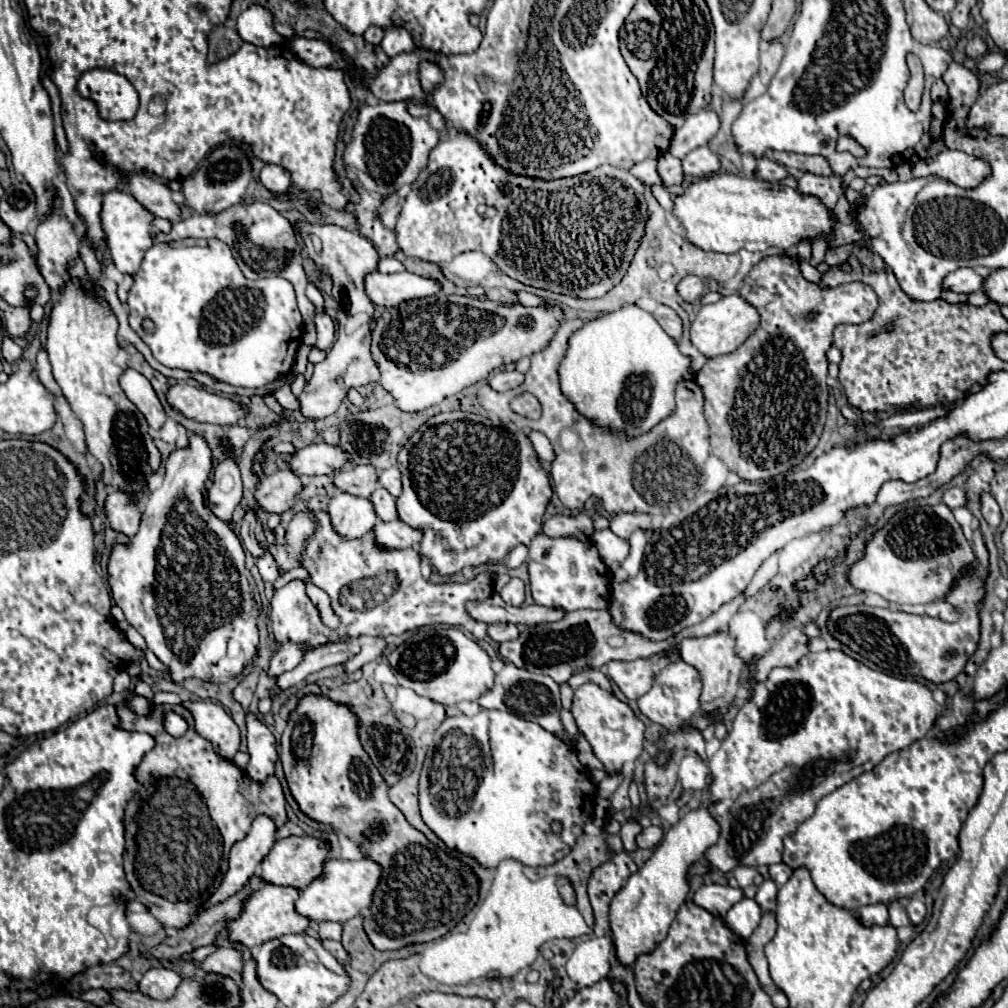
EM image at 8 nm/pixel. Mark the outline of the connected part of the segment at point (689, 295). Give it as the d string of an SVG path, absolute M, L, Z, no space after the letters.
M686 275L680 283L678 283L678 293L684 301L688 303L694 303L696 299L700 299L704 295L704 289L706 289L706 283L702 277L698 275Z

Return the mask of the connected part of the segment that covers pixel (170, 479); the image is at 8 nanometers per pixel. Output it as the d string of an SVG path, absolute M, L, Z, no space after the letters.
M188 433L188 447L184 449L174 449L168 459L166 459L166 475L164 475L164 483L162 487L158 487L156 491L148 493L144 499L142 499L142 525L140 525L140 531L130 537L128 543L116 543L112 547L112 553L110 553L110 559L108 559L108 583L110 583L110 589L112 589L112 597L116 601L116 605L124 611L126 615L126 621L138 629L138 633L146 639L146 645L148 649L162 661L170 667L170 677L176 681L176 683L182 683L184 679L188 677L196 677L196 679L202 679L202 681L210 681L210 683L228 683L230 679L242 675L244 667L252 663L254 655L256 655L256 649L258 649L258 625L256 625L256 619L258 619L258 607L256 607L256 601L250 593L250 583L248 583L248 571L244 567L244 549L242 549L242 543L240 539L236 537L236 533L222 521L218 519L212 509L208 507L206 503L206 497L204 497L204 483L208 479L212 471L212 451L206 443L206 439L198 433Z

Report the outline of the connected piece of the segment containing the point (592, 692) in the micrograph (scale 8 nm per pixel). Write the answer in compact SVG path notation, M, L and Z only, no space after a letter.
M584 683L574 691L572 715L576 719L578 729L584 733L588 743L592 745L596 757L604 763L608 773L616 773L624 763L636 761L642 753L644 743L644 723L634 715L634 711L620 701L614 693L598 687L596 683Z

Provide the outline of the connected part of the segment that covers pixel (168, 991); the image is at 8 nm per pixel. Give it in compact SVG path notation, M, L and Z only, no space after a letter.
M152 967L142 975L138 989L152 999L170 999L174 995L176 987L180 985L180 981L182 981L182 977L174 969Z

